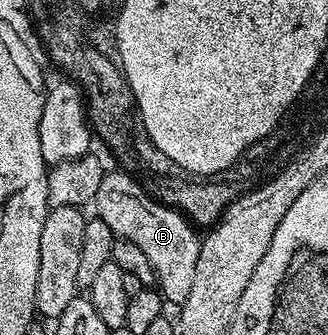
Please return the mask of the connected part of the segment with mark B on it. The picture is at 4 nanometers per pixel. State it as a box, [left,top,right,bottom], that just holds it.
[93,171,200,307]

